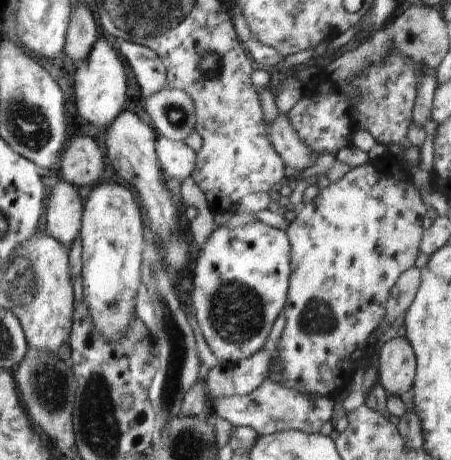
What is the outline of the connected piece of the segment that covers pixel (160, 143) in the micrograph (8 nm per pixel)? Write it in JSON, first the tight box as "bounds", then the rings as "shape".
{"bounds":[155,137,197,182],"shape":[[[157,137],[155,151],[166,178],[177,178],[182,182],[191,176],[197,153],[185,141],[176,142],[166,137]]]}

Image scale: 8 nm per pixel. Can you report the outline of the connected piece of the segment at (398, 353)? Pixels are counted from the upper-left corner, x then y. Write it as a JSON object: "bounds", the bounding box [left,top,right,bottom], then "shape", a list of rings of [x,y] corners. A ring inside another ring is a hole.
{"bounds":[376,337,416,397],"shape":[[[406,337],[388,340],[376,362],[378,384],[385,388],[388,396],[402,397],[413,386],[416,365],[415,352]]]}

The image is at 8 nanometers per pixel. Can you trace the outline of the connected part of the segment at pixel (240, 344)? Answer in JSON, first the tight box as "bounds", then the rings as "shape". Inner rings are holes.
{"bounds":[190,219,291,368],"shape":[[[256,219],[232,229],[215,227],[200,248],[194,262],[194,282],[190,298],[206,344],[220,365],[230,368],[237,361],[247,359],[260,349],[270,346],[268,335],[288,296],[291,244],[286,232]]]}

